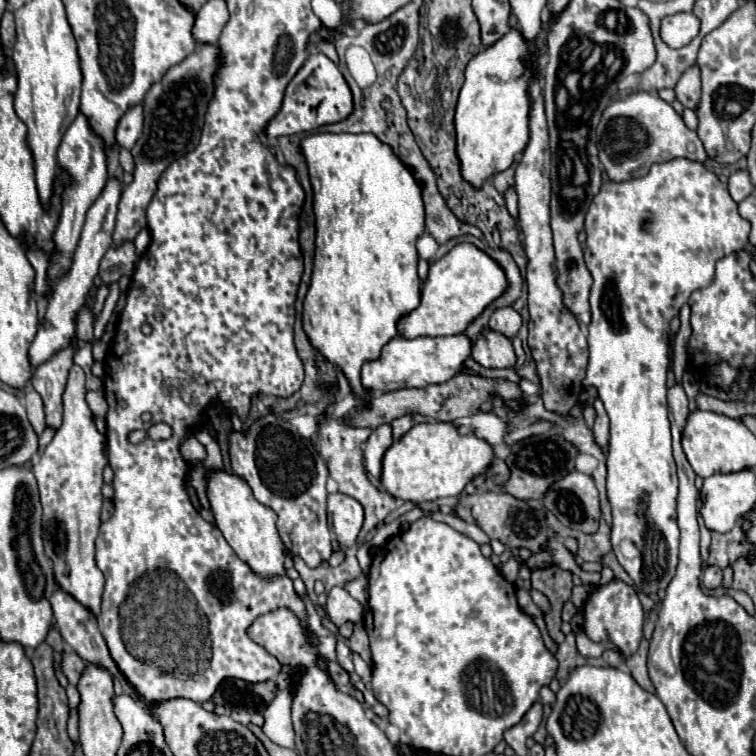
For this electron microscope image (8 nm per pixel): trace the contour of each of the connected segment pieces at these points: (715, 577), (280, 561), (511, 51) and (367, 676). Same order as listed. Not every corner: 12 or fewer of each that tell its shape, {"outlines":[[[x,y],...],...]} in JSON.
{"outlines":[[[708,567],[702,575],[706,589],[722,585],[722,569]],[[206,471],[216,527],[258,575],[284,573],[278,517],[250,485]],[[510,27],[474,55],[456,105],[462,177],[480,187],[530,141],[530,57]],[[353,653],[355,672],[366,686],[370,685],[371,669],[360,655]]]}

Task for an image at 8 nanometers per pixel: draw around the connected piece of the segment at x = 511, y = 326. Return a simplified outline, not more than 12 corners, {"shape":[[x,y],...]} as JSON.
{"shape":[[514,307],[492,313],[488,327],[512,339],[522,327]]}

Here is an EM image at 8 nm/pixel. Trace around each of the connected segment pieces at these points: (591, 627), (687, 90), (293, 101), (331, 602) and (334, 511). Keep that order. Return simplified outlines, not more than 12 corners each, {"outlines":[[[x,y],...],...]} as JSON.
{"outlines":[[[614,577],[582,607],[584,633],[624,659],[642,641],[636,591]],[[700,67],[686,69],[674,91],[684,107],[700,99]],[[312,53],[268,121],[268,139],[310,133],[354,109],[342,71]],[[342,587],[328,593],[326,611],[336,627],[362,623],[364,607]],[[344,493],[328,497],[328,517],[342,547],[362,529],[362,505]]]}

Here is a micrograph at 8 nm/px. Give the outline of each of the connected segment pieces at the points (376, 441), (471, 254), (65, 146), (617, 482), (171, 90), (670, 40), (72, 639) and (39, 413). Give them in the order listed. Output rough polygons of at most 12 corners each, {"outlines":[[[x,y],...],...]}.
{"outlines":[[[392,425],[376,427],[366,441],[364,465],[380,477],[380,457],[392,445]],[[472,243],[430,263],[398,335],[462,333],[506,289]],[[82,113],[64,133],[50,285],[68,269],[86,211],[108,181],[102,141]],[[702,163],[604,183],[582,385],[610,417],[612,549],[678,565],[670,321],[750,223]],[[220,47],[196,51],[142,99],[114,243],[134,239],[162,173],[196,149]],[[694,13],[664,17],[660,35],[670,47],[688,45],[700,31]],[[72,595],[50,597],[64,643],[84,661],[100,661],[120,677],[108,657],[96,617]],[[24,389],[24,405],[36,433],[46,427],[42,397],[32,389]]]}

